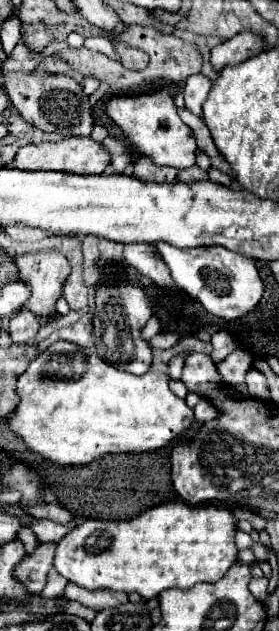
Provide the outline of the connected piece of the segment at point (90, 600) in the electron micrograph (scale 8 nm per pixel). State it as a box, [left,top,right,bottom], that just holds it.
[64,583,128,611]

